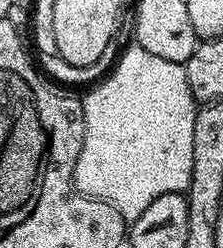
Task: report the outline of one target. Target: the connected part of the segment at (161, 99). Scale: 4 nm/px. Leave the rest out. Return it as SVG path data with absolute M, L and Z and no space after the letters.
M137 43L121 50L112 68L84 97L84 143L74 168L74 187L86 197L108 203L120 211L127 223L133 223L160 195L185 194L192 179L193 123L196 102L188 87L185 65L160 59L144 51Z

